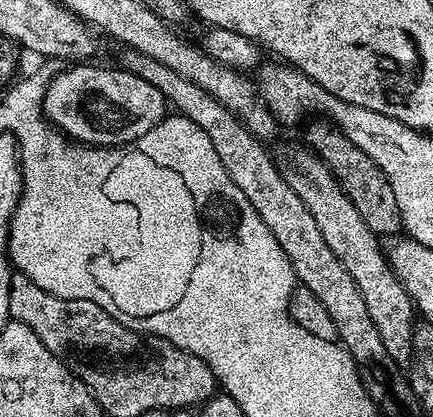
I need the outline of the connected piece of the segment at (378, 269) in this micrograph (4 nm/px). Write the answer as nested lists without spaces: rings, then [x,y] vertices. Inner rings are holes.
[[[311,149],[296,151],[292,155],[292,167],[296,171],[287,172],[286,178],[302,197],[302,205],[310,209],[310,217],[322,229],[322,237],[326,237],[326,245],[334,252],[334,257],[342,261],[346,273],[354,277],[354,285],[358,285],[358,293],[362,293],[362,301],[366,301],[366,310],[378,328],[378,337],[382,337],[382,345],[386,345],[386,353],[394,357],[398,365],[408,365],[412,362],[412,332],[414,322],[414,304],[406,293],[402,281],[392,272],[388,263],[387,254],[380,251],[381,240],[373,235],[372,230],[362,221],[358,209],[342,193],[338,181],[330,173],[330,169],[320,159],[320,156]]]

